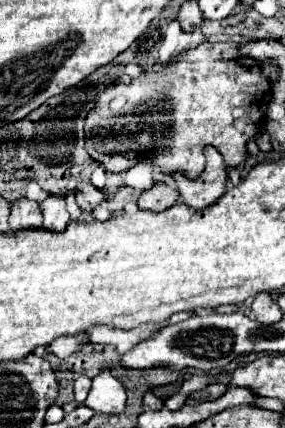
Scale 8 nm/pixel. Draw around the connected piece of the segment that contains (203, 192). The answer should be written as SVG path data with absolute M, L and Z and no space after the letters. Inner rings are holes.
M205 148L205 158L207 166L199 178L187 180L181 174L173 176L181 194L181 202L193 210L215 204L227 190L227 168L223 164L223 156L215 148Z

